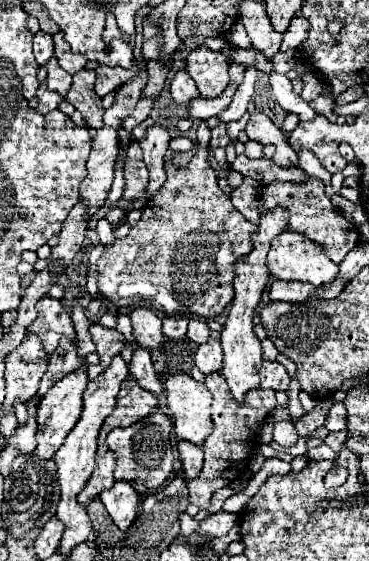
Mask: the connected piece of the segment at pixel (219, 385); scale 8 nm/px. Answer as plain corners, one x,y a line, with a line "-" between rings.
208,374
206,376
206,386
214,396
214,402
212,402
214,432
206,438
206,442
202,446
204,448
204,468
202,468
200,476
196,480
190,480
190,484
188,484
190,502
200,506
200,508
206,508
210,504
212,494
218,488
224,488
230,482
230,478
242,476
242,472
248,468
248,464
244,464
244,462
250,462
250,454
252,454
250,450
260,446
260,442
258,442
260,426
264,424
266,416
278,406
276,392
260,390
260,388
248,392
244,404
240,406
232,398
232,392
228,390
226,380
222,378
222,374

